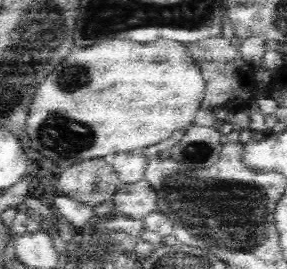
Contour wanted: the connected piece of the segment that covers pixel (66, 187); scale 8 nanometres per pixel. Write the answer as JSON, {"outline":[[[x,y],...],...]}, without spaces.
{"outline":[[[98,158],[96,160],[77,161],[69,168],[63,169],[57,191],[93,208],[95,205],[112,199],[120,184],[121,181],[114,171],[113,164],[107,163],[104,158]]]}

